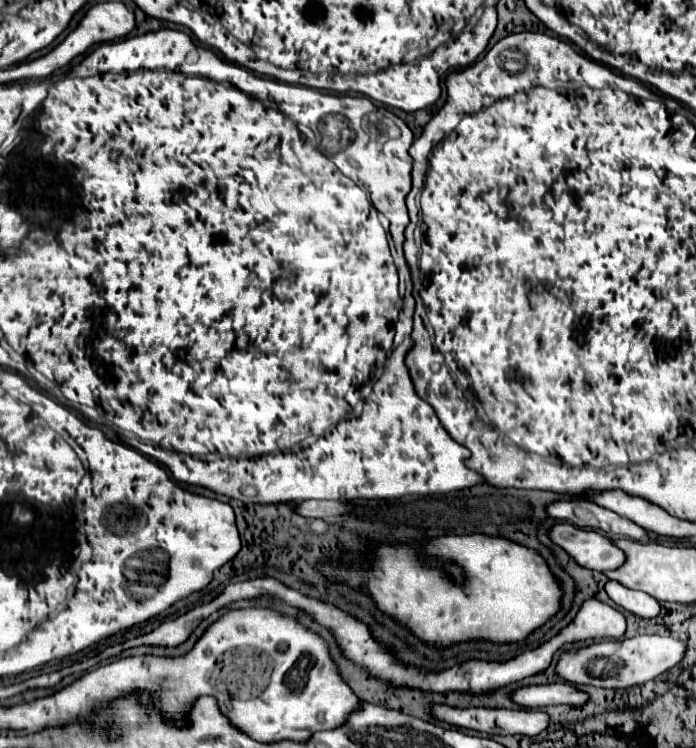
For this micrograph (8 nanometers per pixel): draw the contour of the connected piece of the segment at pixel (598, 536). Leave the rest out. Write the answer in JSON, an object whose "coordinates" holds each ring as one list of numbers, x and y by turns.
{"coordinates":[[557,523,551,529,551,539,563,547,581,567,593,571,613,571,625,561,625,553,615,545,615,541,593,529]]}

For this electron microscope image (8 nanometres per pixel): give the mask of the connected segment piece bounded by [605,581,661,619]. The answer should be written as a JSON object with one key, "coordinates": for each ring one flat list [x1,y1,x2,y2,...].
{"coordinates":[[607,581,605,591,607,591,607,595,609,595,619,607,631,611,631,613,637,615,637,617,653,619,653,617,657,617,659,611,661,611,661,605,659,605,657,599,653,599,653,597,647,595,647,593,627,589,625,585,621,585,621,583,617,583,617,581]]}

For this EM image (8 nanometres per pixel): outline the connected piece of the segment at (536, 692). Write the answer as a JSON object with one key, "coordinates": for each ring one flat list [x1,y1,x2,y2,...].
{"coordinates":[[551,683,551,685,535,685,517,689,513,701,521,707,549,707,549,705,575,705,581,707,589,701,589,695,579,691,569,683]]}

